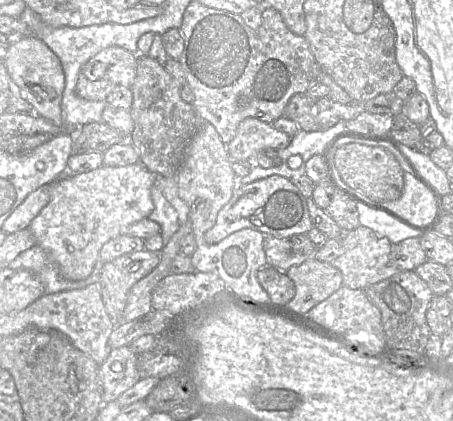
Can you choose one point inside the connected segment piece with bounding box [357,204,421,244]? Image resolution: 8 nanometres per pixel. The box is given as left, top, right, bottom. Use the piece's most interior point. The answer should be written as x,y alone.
395,229

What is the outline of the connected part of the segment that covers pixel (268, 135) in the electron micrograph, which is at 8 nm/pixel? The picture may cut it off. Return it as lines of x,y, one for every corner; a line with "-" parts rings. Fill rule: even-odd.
255,118
242,120
236,135
227,145
230,163
249,161
265,148
283,150
291,142
292,137
276,130
271,124

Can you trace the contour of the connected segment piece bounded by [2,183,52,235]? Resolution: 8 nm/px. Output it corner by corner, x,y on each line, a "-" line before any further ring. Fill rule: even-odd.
44,184
27,195
24,201
7,217
2,225
2,231
9,235
29,227
31,221
48,203
52,184

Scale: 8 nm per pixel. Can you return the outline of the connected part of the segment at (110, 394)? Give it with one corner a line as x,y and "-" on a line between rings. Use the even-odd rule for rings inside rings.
129,346
112,349
99,366
102,384
102,405
117,398
137,383
141,377
137,369
137,355

